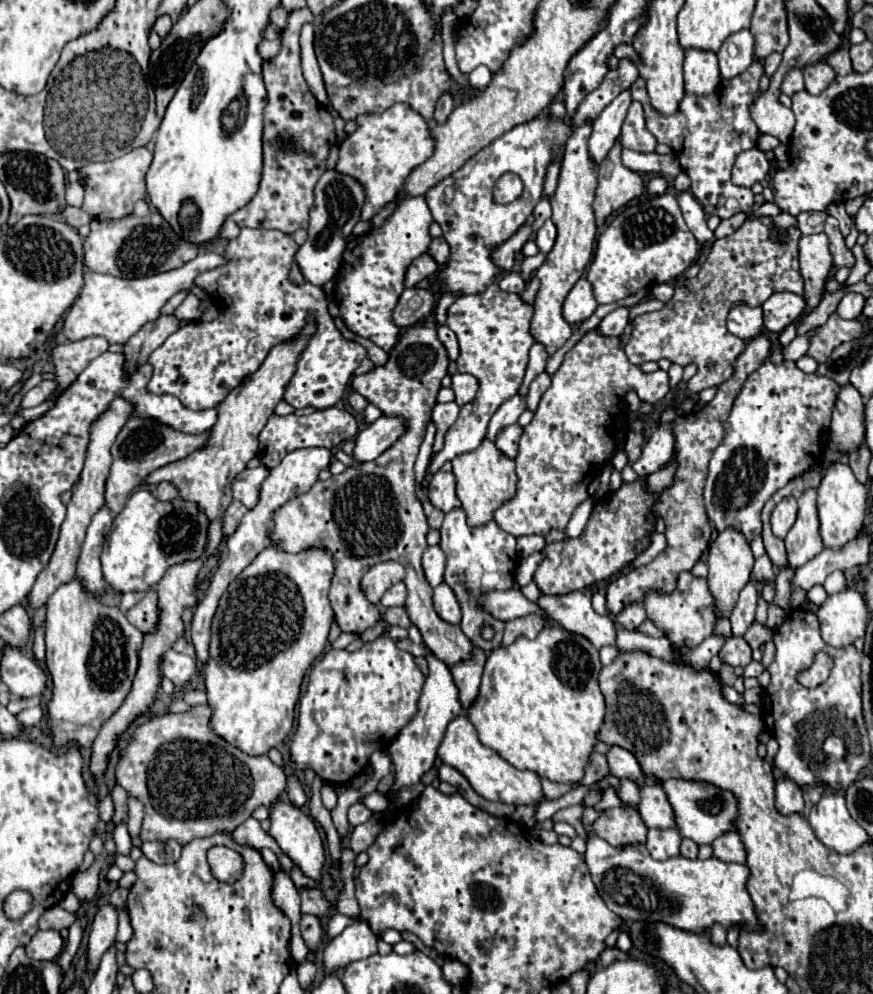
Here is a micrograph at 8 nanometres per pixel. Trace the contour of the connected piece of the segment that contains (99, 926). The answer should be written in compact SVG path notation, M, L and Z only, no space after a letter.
M104 904L94 918L92 932L88 936L88 966L86 966L88 974L94 974L98 970L104 952L114 946L116 926L118 926L116 908L112 904Z

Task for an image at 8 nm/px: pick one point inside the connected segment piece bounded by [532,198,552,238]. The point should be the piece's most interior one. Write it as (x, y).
(542, 212)

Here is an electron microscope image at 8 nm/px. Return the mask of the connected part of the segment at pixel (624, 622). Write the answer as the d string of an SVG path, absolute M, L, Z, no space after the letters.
M638 602L628 604L628 606L616 616L616 622L618 622L620 626L624 626L626 630L636 630L644 620L646 620L644 608L642 608L642 604L638 604Z

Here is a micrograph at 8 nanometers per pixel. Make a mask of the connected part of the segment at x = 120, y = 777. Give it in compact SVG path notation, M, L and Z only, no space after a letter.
M192 706L182 714L154 716L140 724L134 730L128 746L120 752L116 780L128 794L134 794L144 802L146 814L140 832L142 842L176 840L182 846L194 838L206 838L216 832L228 832L236 828L248 820L258 806L272 806L278 802L286 788L284 770L268 756L248 756L212 732L208 706Z

